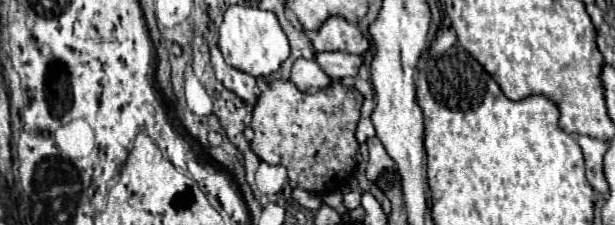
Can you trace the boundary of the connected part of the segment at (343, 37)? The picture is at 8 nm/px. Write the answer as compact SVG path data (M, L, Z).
M340 16L328 18L318 30L318 36L314 38L312 44L316 52L342 50L350 54L364 54L370 48L370 42L362 36L360 28L346 22Z

